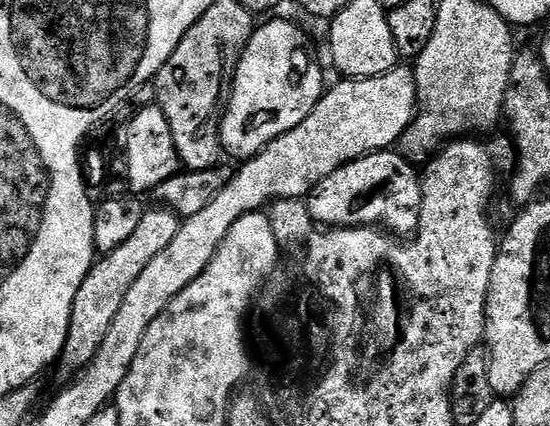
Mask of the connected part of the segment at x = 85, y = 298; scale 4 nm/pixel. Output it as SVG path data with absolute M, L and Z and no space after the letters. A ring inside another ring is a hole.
M153 208L143 212L136 231L132 231L125 243L120 243L116 251L103 253L95 260L84 283L80 283L80 291L76 291L76 303L72 307L68 339L60 358L64 372L73 374L92 363L96 351L100 351L100 343L104 343L104 335L108 335L108 327L112 327L112 319L116 319L116 311L120 311L124 303L124 295L128 295L128 291L132 291L132 283L140 279L140 271L145 271L148 263L152 263L152 259L156 259L172 239L176 239L180 218L171 209Z

